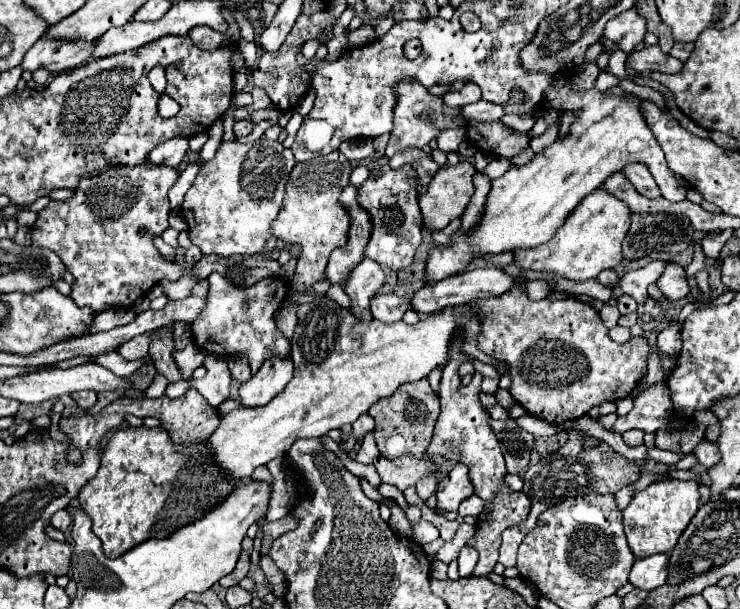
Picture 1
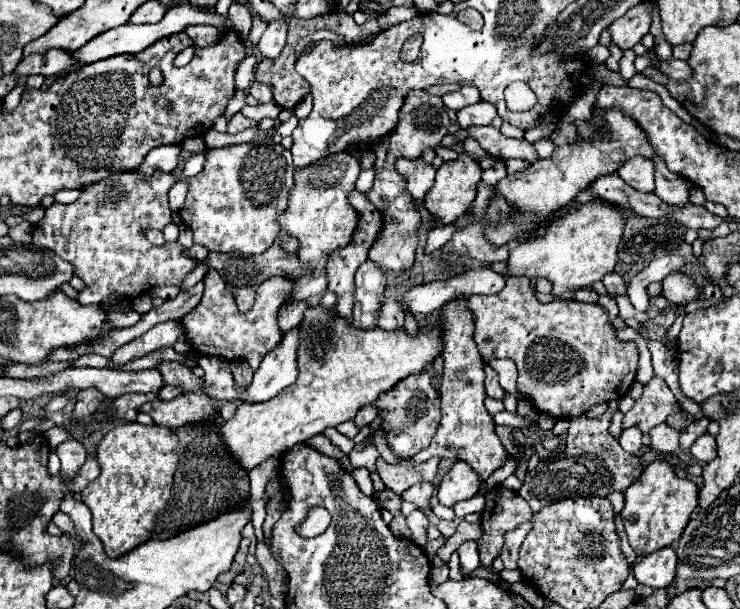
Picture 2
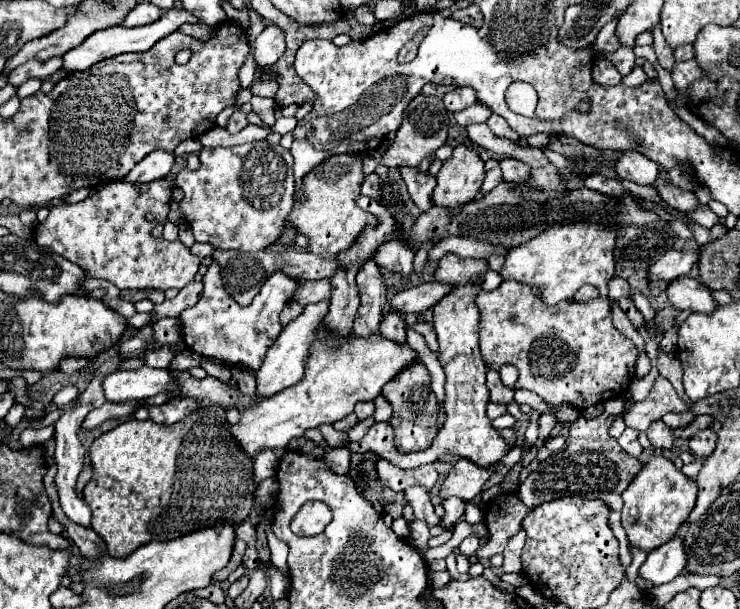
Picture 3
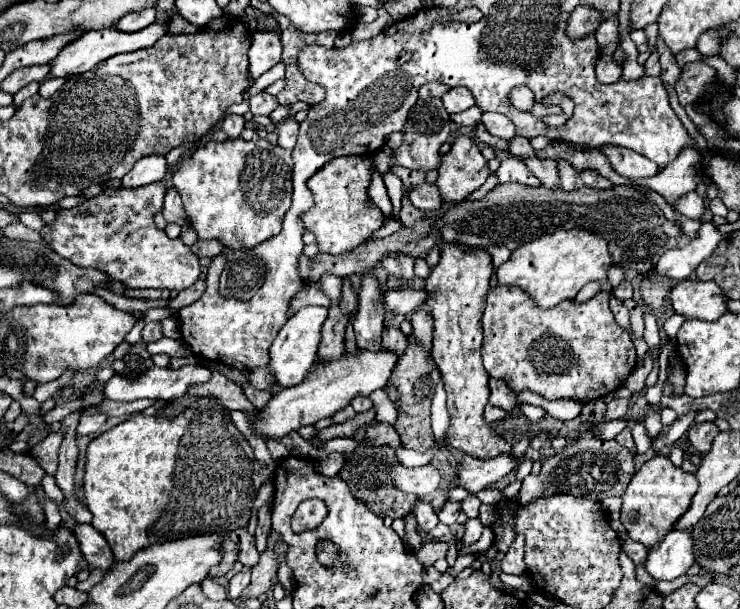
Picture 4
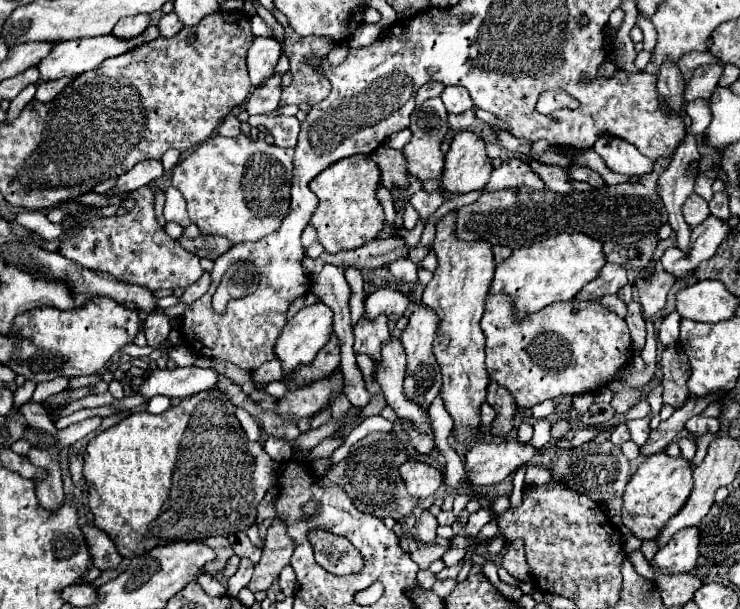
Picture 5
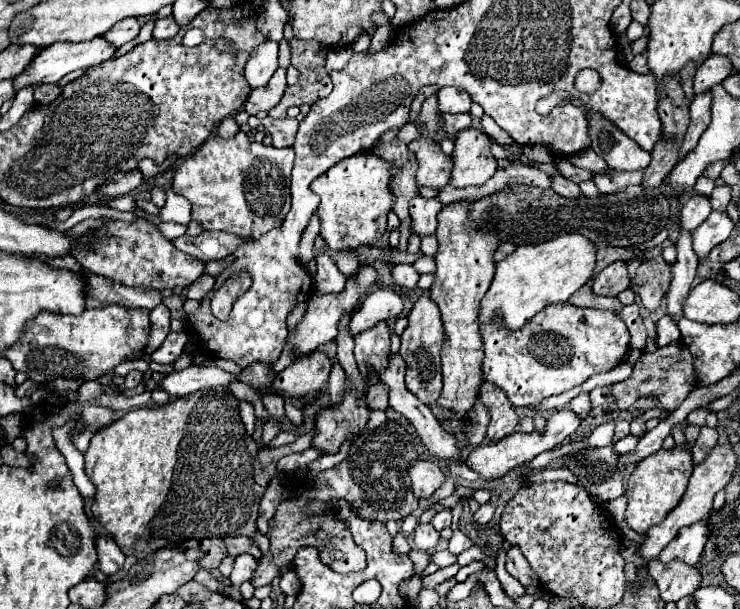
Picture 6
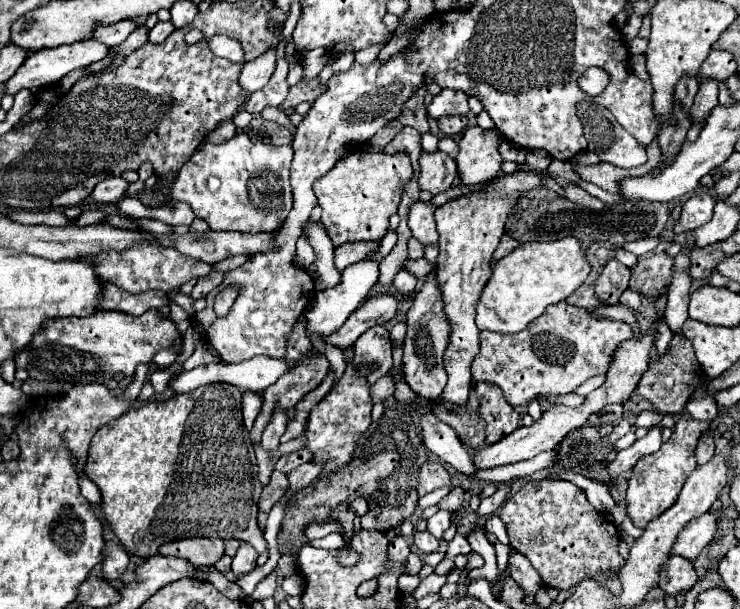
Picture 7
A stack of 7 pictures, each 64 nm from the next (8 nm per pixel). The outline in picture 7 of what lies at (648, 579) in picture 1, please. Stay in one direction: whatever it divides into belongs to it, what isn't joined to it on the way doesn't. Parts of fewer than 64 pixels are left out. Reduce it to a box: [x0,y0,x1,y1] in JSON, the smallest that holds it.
[672,512,716,562]

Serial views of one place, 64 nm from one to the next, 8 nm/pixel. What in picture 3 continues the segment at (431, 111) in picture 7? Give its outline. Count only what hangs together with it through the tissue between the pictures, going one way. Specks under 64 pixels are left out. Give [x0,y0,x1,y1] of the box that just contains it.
[442,88,476,112]

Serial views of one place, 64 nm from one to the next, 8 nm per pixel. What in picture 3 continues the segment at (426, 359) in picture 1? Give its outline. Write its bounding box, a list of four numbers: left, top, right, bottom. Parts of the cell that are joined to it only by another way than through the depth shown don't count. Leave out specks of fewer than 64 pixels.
[230,324,418,458]

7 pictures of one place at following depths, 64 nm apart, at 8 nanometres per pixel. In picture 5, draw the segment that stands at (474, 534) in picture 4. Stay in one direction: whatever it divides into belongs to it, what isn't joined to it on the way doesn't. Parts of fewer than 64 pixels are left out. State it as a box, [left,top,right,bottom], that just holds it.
[466,508,490,538]

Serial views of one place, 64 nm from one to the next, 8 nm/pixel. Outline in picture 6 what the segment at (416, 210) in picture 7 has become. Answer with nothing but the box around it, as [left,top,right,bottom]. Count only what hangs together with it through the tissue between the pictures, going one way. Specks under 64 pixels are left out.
[410,196,442,236]

